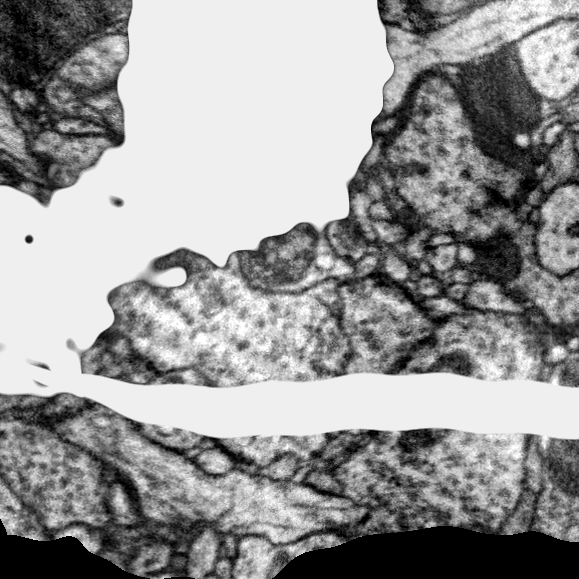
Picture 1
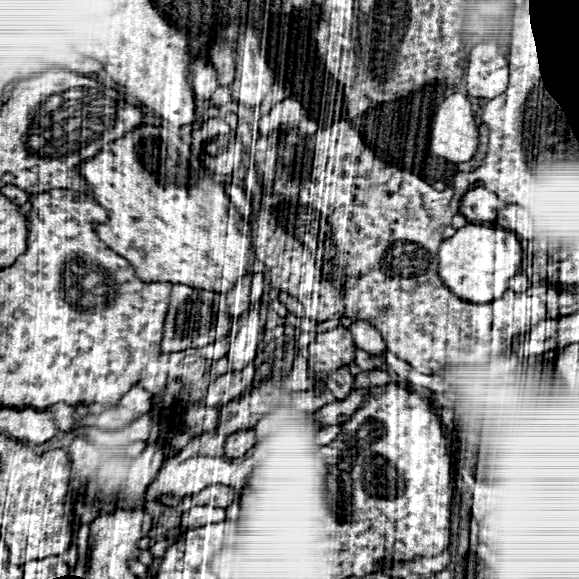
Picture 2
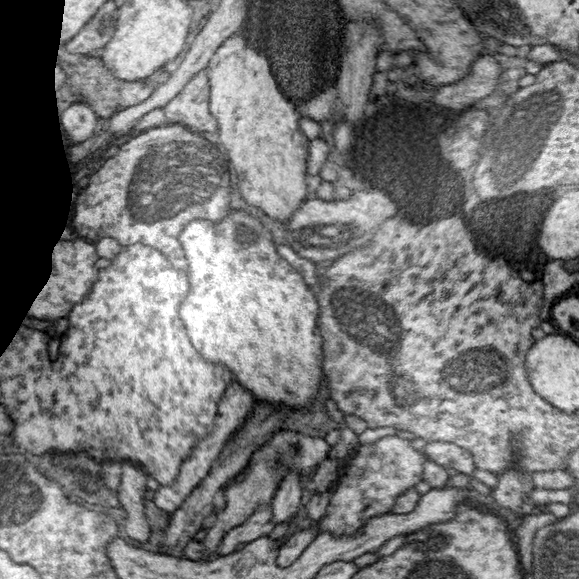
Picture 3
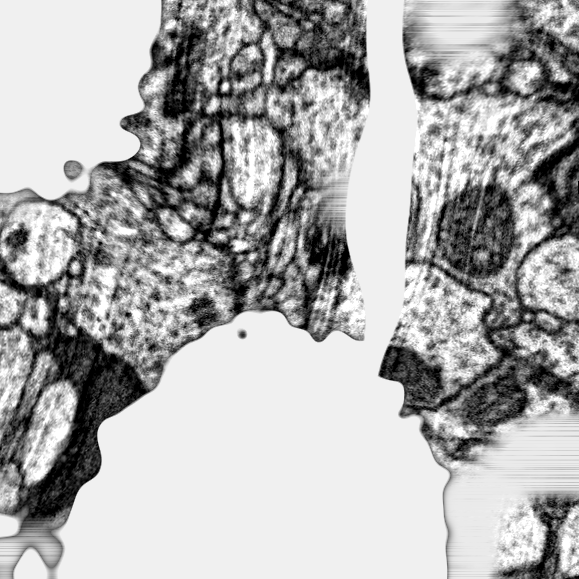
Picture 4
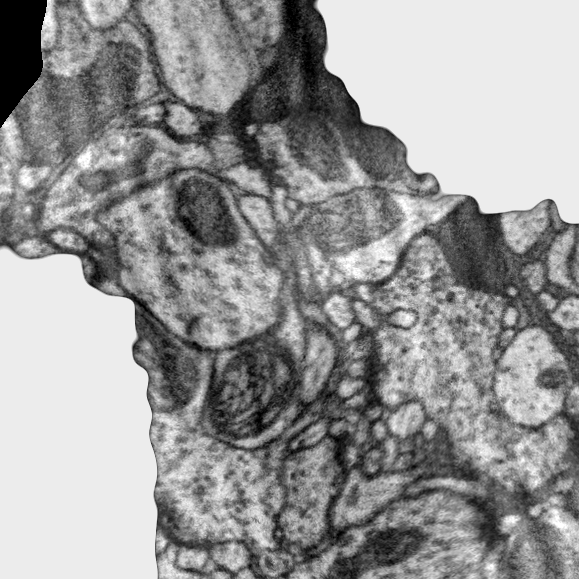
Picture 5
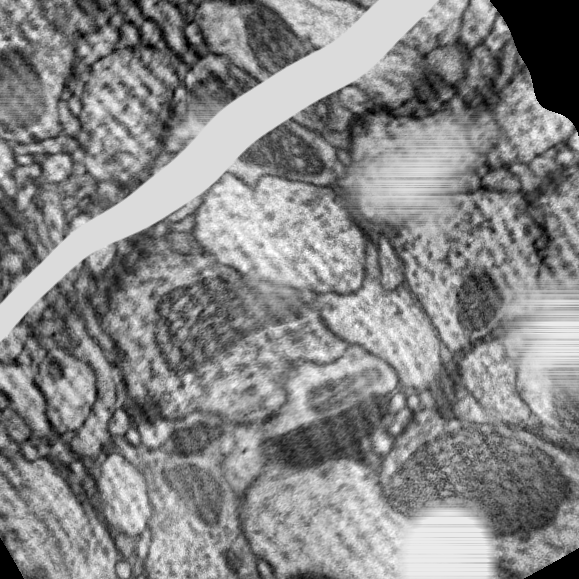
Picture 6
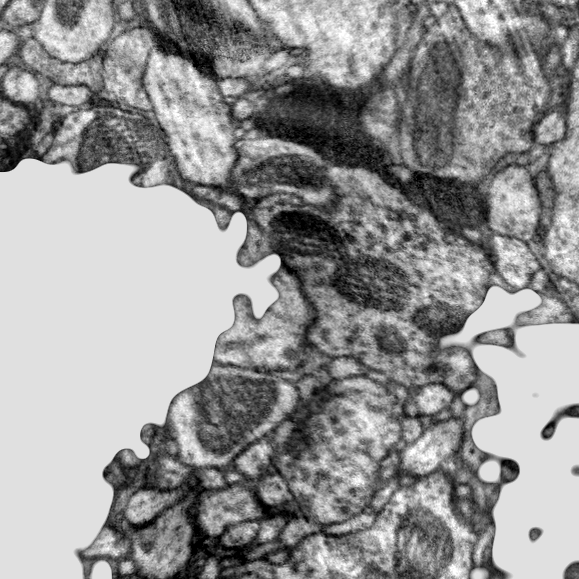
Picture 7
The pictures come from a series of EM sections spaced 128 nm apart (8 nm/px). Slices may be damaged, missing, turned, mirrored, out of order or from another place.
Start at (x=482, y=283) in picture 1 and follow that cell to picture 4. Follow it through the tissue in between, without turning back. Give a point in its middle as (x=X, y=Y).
(x=209, y=157)

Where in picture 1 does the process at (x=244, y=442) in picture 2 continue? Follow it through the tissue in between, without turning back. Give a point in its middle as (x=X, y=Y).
(x=283, y=467)

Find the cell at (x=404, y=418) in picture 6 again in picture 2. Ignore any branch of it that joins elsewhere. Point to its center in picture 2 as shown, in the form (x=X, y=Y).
(x=204, y=80)

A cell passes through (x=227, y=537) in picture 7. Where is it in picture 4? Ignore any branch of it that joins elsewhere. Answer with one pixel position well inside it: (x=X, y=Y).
(x=284, y=30)

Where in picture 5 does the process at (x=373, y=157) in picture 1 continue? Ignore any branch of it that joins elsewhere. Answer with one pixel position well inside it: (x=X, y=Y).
(x=353, y=332)

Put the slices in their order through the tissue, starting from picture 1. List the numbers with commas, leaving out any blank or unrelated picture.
1, 5, 4, 2, 3, 7, 6

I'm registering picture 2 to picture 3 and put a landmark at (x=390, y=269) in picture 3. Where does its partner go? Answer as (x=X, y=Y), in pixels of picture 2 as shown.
(x=300, y=168)

